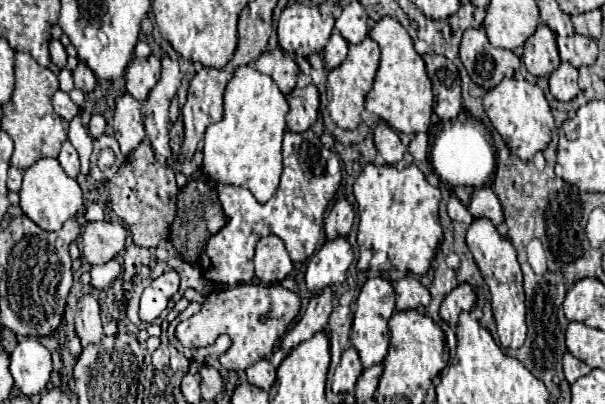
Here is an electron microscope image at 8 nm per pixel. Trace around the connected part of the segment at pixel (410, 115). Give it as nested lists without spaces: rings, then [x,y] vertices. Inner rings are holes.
[[[382,16],[374,28],[370,28],[368,36],[378,42],[382,50],[380,68],[376,72],[376,80],[372,90],[366,96],[366,110],[374,112],[378,118],[388,122],[394,130],[404,134],[428,132],[430,116],[432,116],[432,84],[426,76],[426,66],[422,56],[416,54],[414,44],[406,28],[392,16]]]

